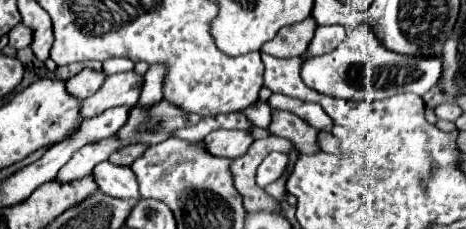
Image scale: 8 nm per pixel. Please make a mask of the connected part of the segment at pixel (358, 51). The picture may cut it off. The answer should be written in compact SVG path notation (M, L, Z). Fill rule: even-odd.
M363 24L353 30L333 52L309 58L303 64L301 76L309 88L315 88L323 94L333 94L345 100L381 100L399 92L415 92L423 96L441 78L441 58L411 58L389 52L381 48L379 40L369 32L369 26Z

